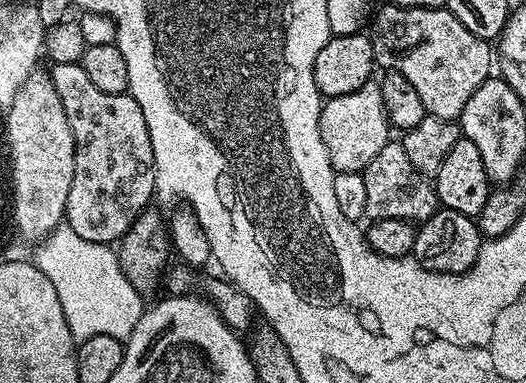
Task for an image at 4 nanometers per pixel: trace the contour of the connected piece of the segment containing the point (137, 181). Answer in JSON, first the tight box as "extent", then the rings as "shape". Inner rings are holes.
{"extent":[49,63,155,244],"shape":[[[56,63],[49,68],[49,72],[56,93],[60,93],[64,113],[68,113],[68,125],[72,125],[74,138],[74,172],[72,189],[68,189],[65,226],[76,229],[76,234],[84,237],[84,241],[117,244],[138,220],[138,216],[151,206],[155,198],[152,137],[148,137],[144,113],[140,111],[140,105],[129,93],[125,95],[103,93],[88,77],[88,73],[84,73],[81,63]]]}

